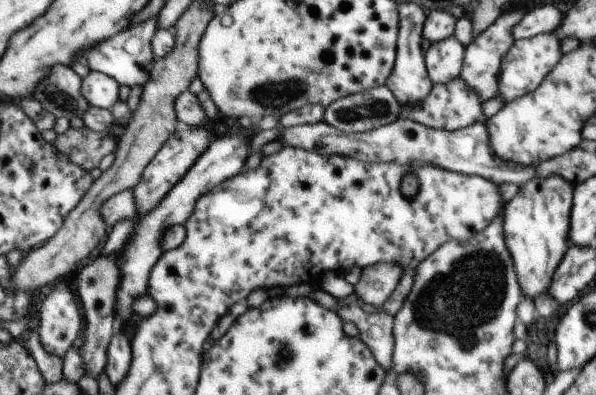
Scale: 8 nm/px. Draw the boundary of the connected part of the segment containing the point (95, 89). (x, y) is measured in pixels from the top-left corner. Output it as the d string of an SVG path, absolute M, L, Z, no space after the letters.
M93 70L84 77L82 83L82 93L90 104L107 110L120 101L120 89L122 85L114 77Z

